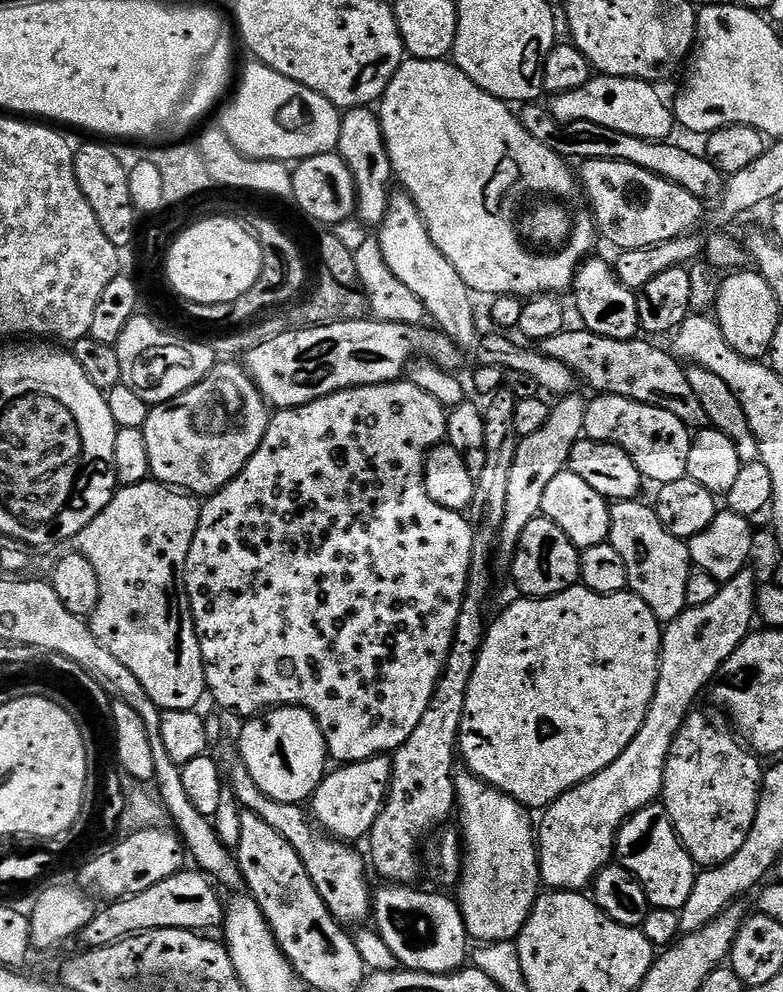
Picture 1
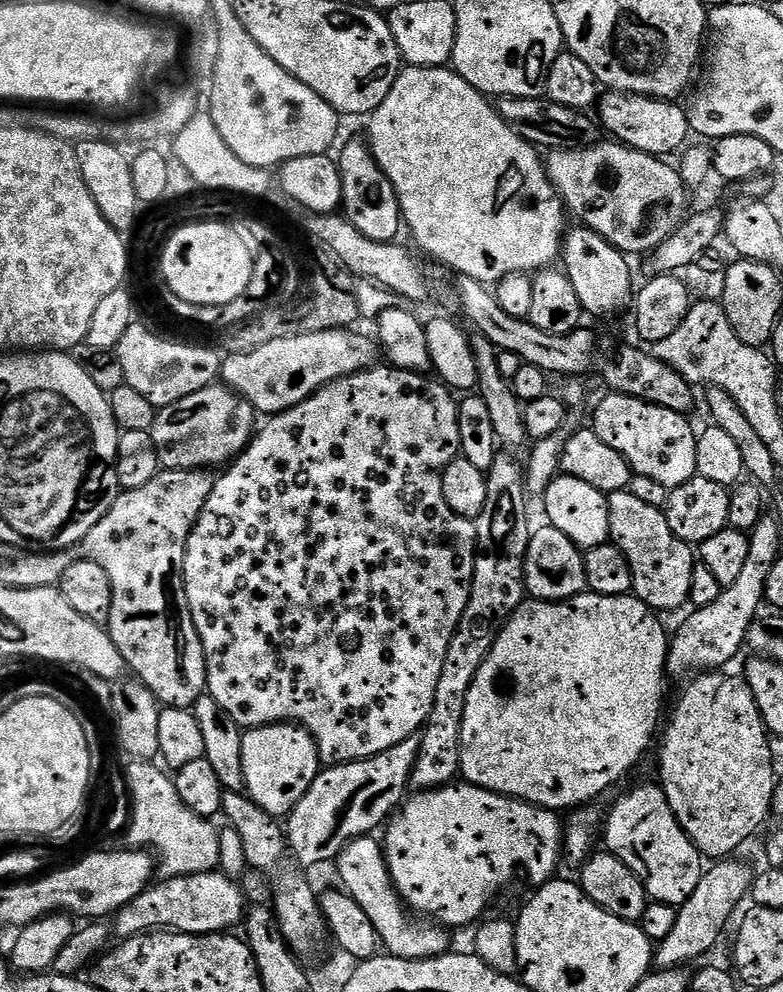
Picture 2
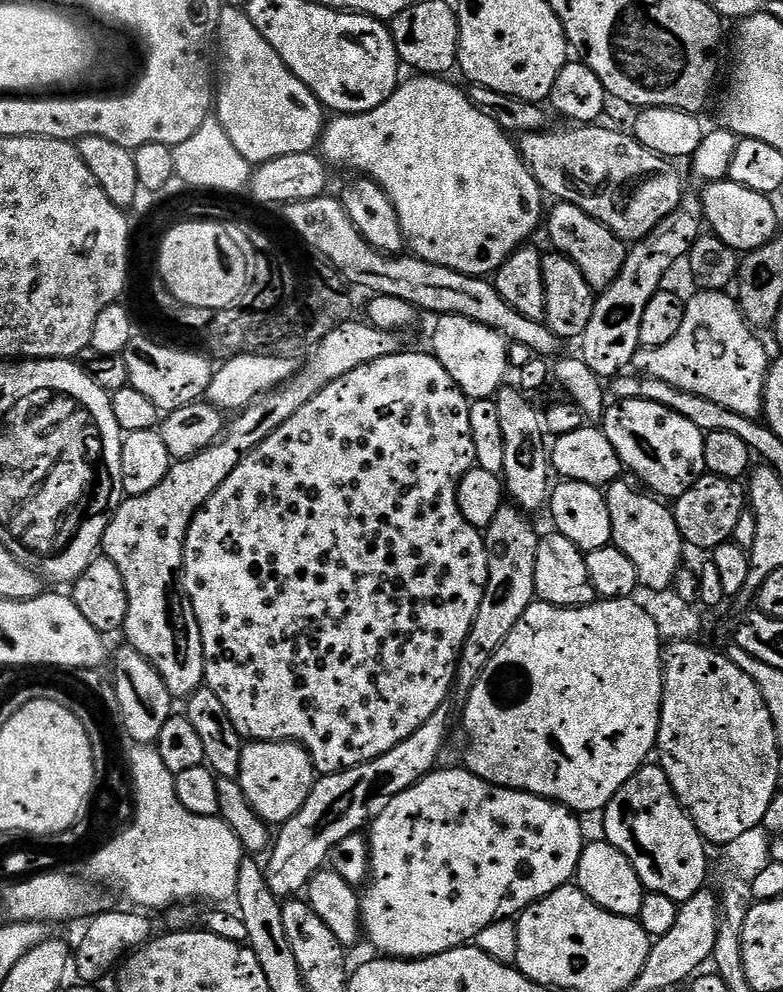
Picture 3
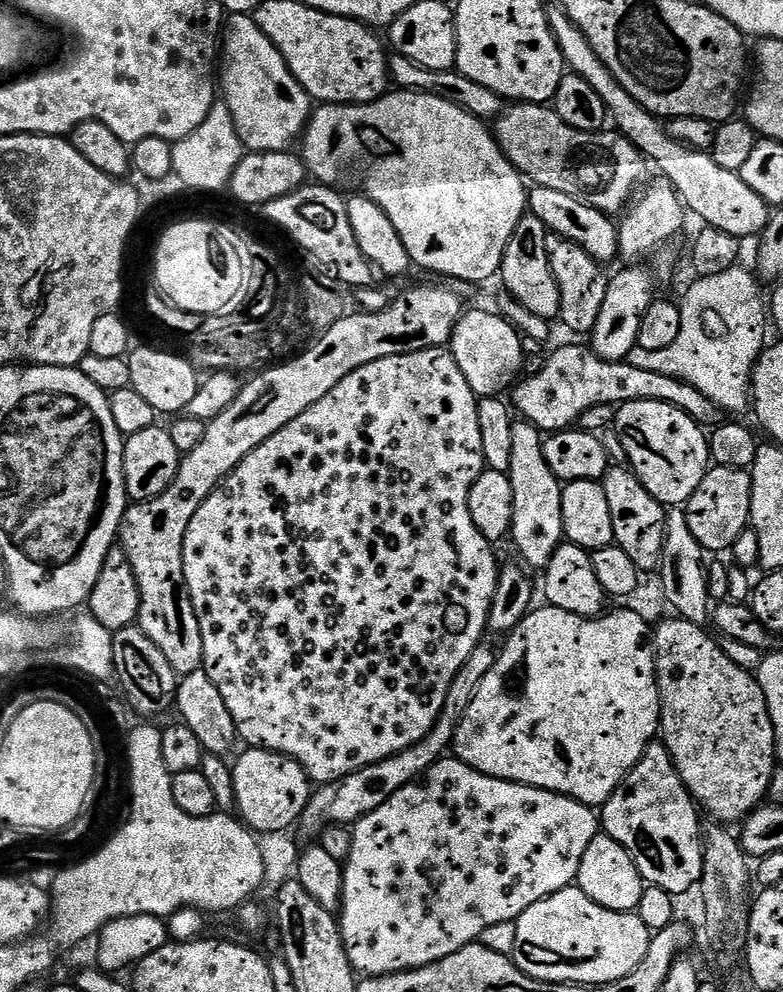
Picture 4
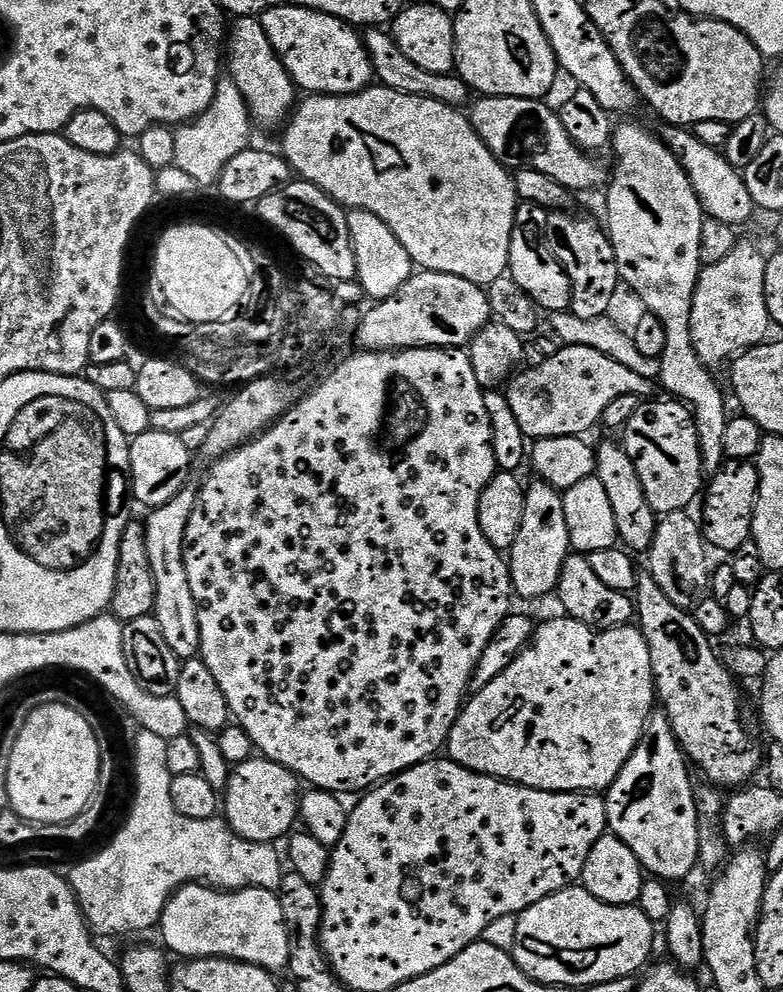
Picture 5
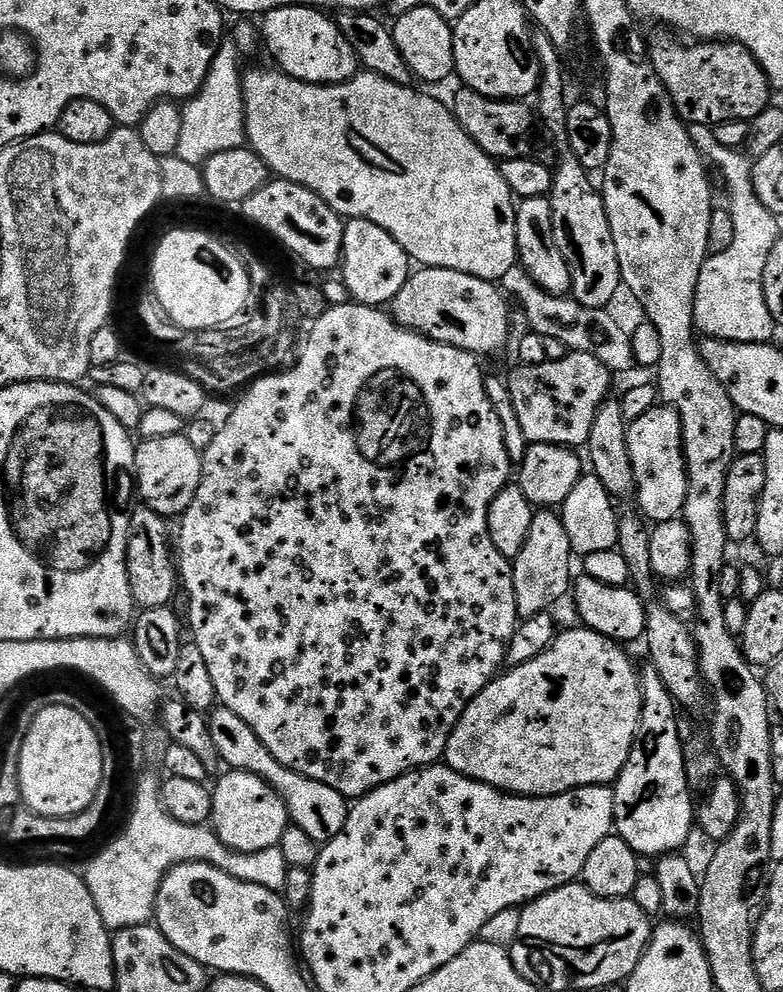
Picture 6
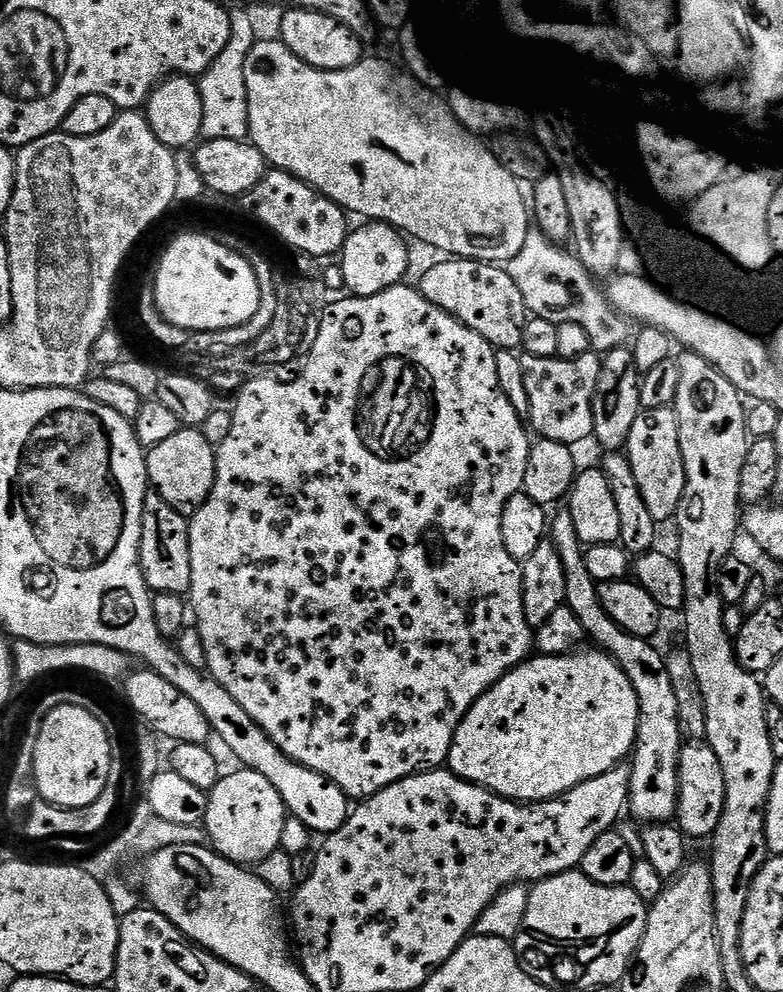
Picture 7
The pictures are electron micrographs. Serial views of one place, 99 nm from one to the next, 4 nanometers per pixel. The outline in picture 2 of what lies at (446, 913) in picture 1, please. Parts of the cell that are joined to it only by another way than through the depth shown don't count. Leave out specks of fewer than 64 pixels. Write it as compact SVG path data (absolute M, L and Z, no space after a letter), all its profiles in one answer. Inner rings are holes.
M375 835L359 836L357 840L351 840L336 857L334 867L344 883L341 884L343 891L352 896L354 902L366 910L370 922L374 922L374 930L380 935L380 943L387 955L403 960L432 960L449 951L449 933L441 925L413 914L402 903L400 893L388 875L388 863L384 861L381 841Z

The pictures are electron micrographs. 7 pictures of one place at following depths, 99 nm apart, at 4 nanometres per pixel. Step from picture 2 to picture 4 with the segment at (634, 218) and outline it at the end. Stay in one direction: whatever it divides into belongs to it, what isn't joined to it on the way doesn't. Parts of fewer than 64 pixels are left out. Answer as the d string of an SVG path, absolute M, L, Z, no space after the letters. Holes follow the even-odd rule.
M516 102L505 107L494 121L494 135L502 154L535 187L570 194L570 198L609 214L627 209L650 169L644 153L619 132L574 130L574 126L562 122L555 107L543 104Z

